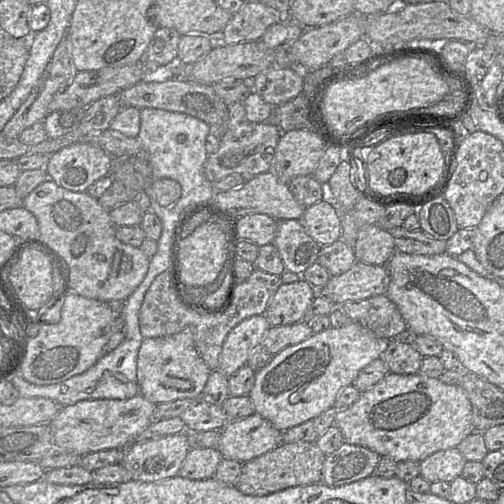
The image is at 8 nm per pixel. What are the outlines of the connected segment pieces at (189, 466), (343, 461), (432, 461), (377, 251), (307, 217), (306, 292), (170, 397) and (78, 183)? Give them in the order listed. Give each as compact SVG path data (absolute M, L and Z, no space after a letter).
M191 448L178 475L189 479L212 478L222 458L220 451L216 448Z
M344 443L326 456L322 483L337 487L373 475L381 456L360 445Z
M456 447L439 450L419 462L420 476L430 483L451 483L462 474L466 462Z
M376 224L362 227L354 246L356 259L373 265L386 265L395 251L393 236Z
M327 196L305 208L299 220L303 223L308 235L320 246L330 245L341 238L342 228L337 208Z
M305 279L284 284L269 301L264 315L271 326L295 324L302 321L317 290Z
M194 327L165 336L143 338L137 357L139 394L155 405L179 399L200 398L212 370L194 345Z
M74 143L50 155L44 169L49 179L58 186L73 192L86 192L96 181L111 173L112 159L112 156L98 146L89 143Z

